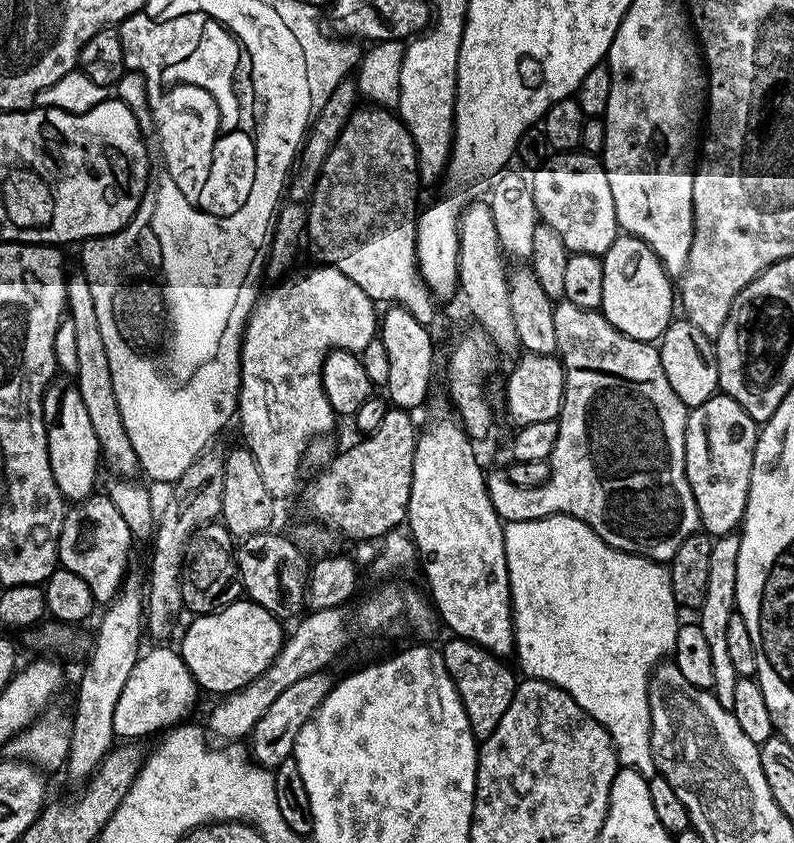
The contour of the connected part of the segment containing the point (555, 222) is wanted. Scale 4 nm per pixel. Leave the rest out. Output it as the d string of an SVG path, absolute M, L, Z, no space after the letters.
M583 150L553 155L543 168L535 169L531 173L530 183L534 194L534 206L541 221L550 226L550 230L562 236L562 242L566 242L569 253L581 252L603 257L604 252L610 250L618 235L618 225L614 210L614 194L610 194L610 182L606 178L606 170L599 155Z

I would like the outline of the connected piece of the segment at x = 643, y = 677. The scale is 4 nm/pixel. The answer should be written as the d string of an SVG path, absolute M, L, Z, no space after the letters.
M547 516L530 522L507 522L504 525L504 541L506 542L508 585L512 595L512 625L516 635L514 660L520 663L519 671L521 673L524 671L525 677L544 680L548 684L562 689L570 698L574 698L574 702L578 702L578 706L582 706L582 710L586 710L586 714L590 714L608 731L612 744L616 748L617 761L623 767L633 768L638 774L649 778L657 775L654 754L650 746L648 678L651 676L653 668L671 653L682 623L681 617L676 617L678 605L674 598L674 590L670 590L670 574L667 567L659 560L648 560L645 556L635 556L602 542L602 538L598 538L598 534L594 534L594 530L590 530L590 526L586 526L586 522L573 516Z

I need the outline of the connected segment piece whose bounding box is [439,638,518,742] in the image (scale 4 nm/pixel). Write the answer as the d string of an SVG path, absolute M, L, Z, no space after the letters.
M448 638L444 648L439 649L440 657L444 660L446 670L458 690L458 698L466 710L466 718L470 722L470 730L475 734L477 741L482 742L494 734L494 726L502 722L502 714L506 714L506 706L516 693L518 676L515 671L507 668L505 661L492 652L487 652L469 640Z

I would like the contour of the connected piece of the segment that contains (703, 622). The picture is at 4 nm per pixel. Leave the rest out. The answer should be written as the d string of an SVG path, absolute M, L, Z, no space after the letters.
M729 534L713 539L710 550L710 582L706 586L706 598L698 609L698 616L700 616L698 623L702 634L706 634L706 643L710 646L710 659L714 661L714 682L710 691L718 698L720 705L729 710L734 706L734 686L738 677L734 670L734 662L730 662L730 653L726 647L726 626L730 626L730 618L736 612L739 549L739 535Z

